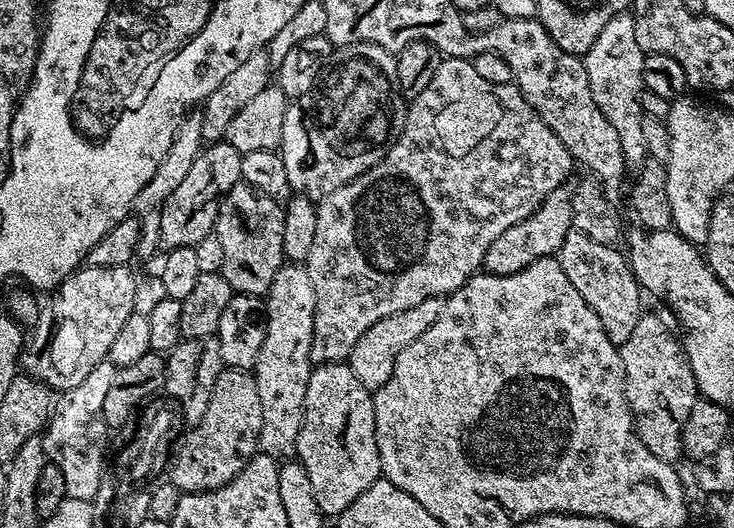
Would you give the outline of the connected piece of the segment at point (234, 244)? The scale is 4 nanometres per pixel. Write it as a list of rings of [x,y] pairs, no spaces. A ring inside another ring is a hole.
[[[246,183],[235,184],[216,205],[218,243],[222,246],[220,275],[226,278],[233,293],[241,296],[267,297],[274,274],[284,267],[282,250],[284,204],[275,196],[263,196]]]

